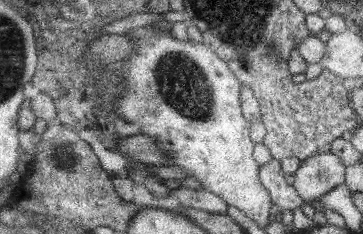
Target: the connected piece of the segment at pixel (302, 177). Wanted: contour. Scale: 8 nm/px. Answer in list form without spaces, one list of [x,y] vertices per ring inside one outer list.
[[[326,152],[301,162],[294,175],[294,188],[306,203],[310,203],[344,184],[347,181],[347,166],[342,164],[342,158]]]

